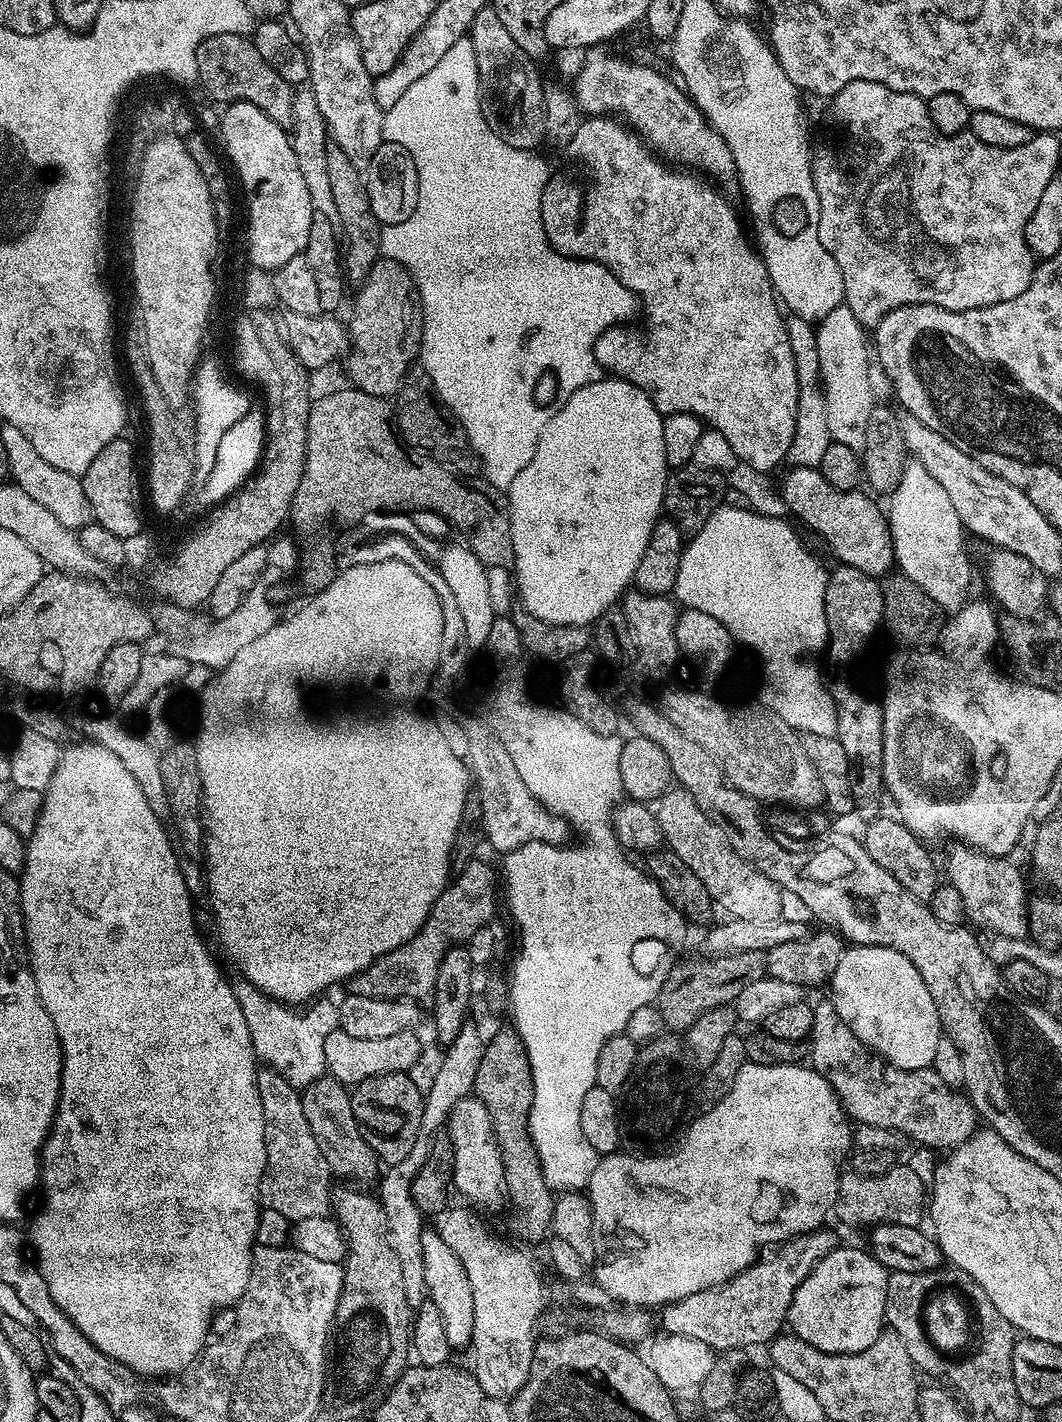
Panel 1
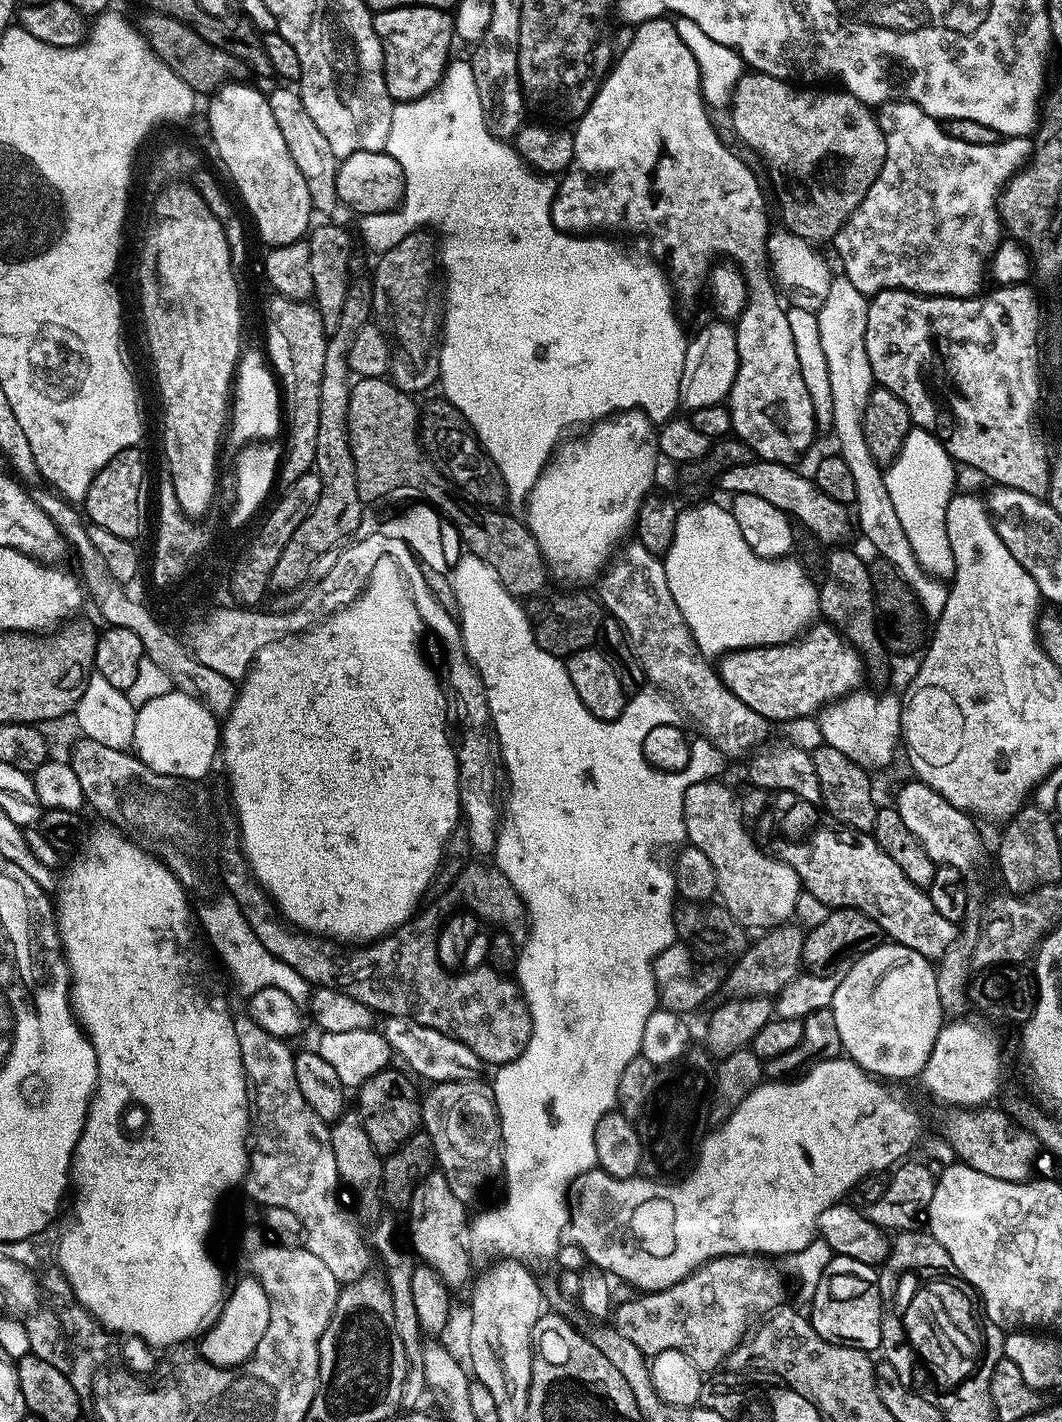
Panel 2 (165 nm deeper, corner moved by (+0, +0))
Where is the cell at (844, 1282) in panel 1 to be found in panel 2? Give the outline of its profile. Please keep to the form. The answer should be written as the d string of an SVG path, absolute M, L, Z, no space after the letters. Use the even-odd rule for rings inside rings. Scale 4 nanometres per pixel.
M833 1255L824 1276L810 1301L810 1319L814 1330L832 1344L845 1344L848 1348L861 1348L875 1353L884 1336L885 1301L879 1294L879 1274L873 1265L854 1262L854 1258Z

